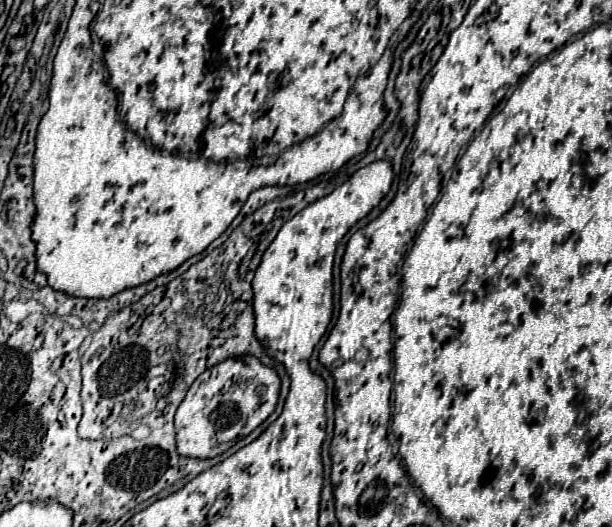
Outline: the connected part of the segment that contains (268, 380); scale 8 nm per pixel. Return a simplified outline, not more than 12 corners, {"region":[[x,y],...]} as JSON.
{"region":[[256,357],[206,369],[176,411],[176,447],[208,459],[276,407]]}

